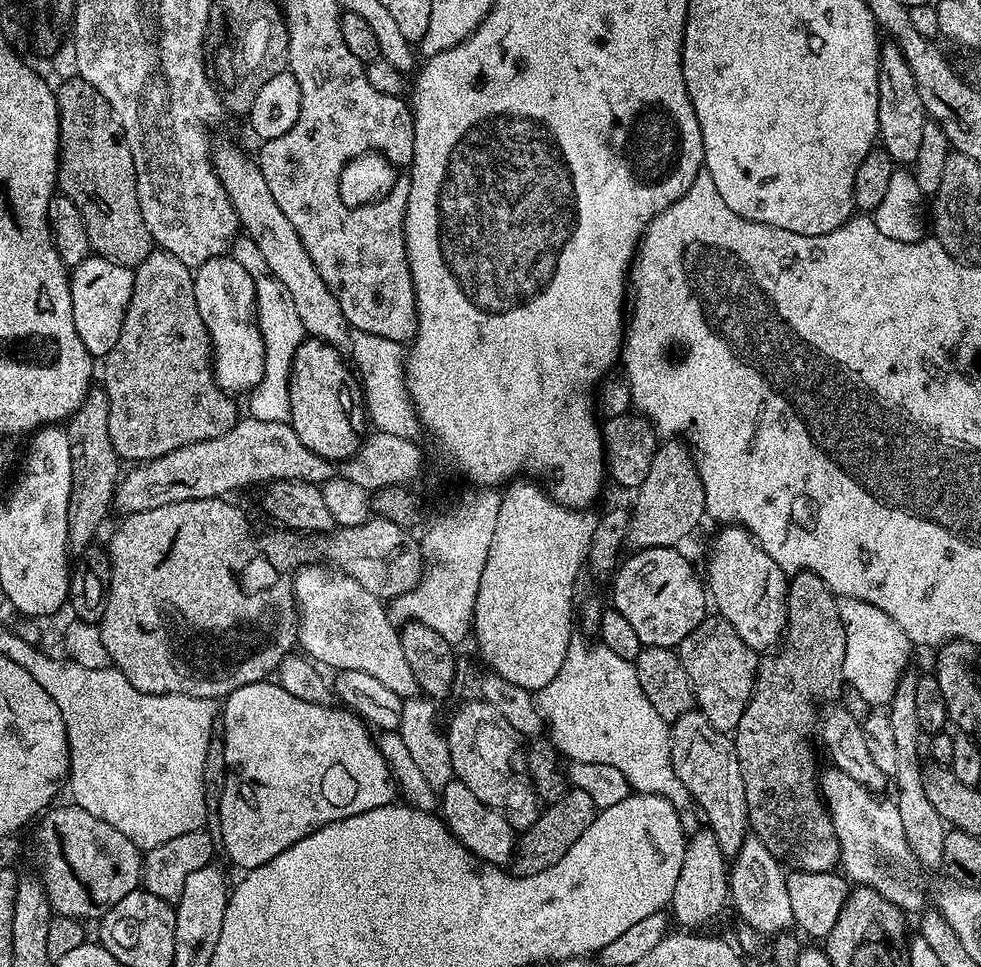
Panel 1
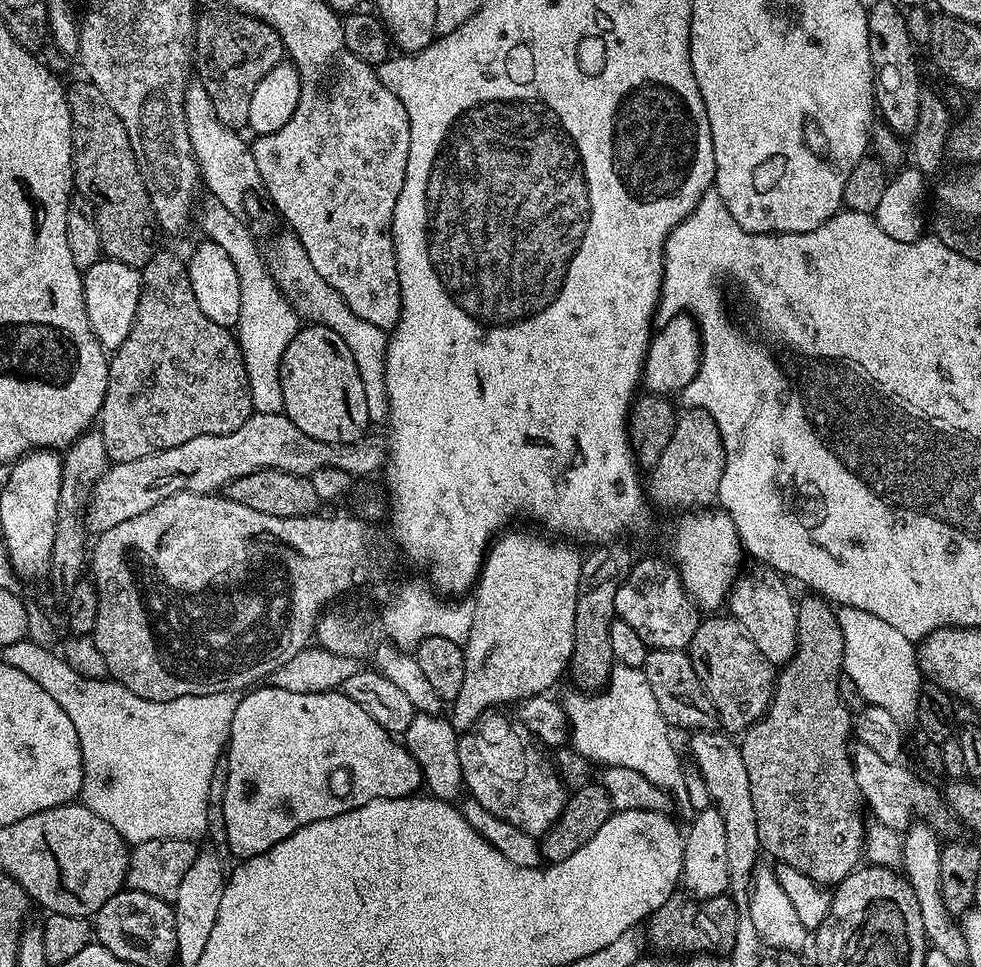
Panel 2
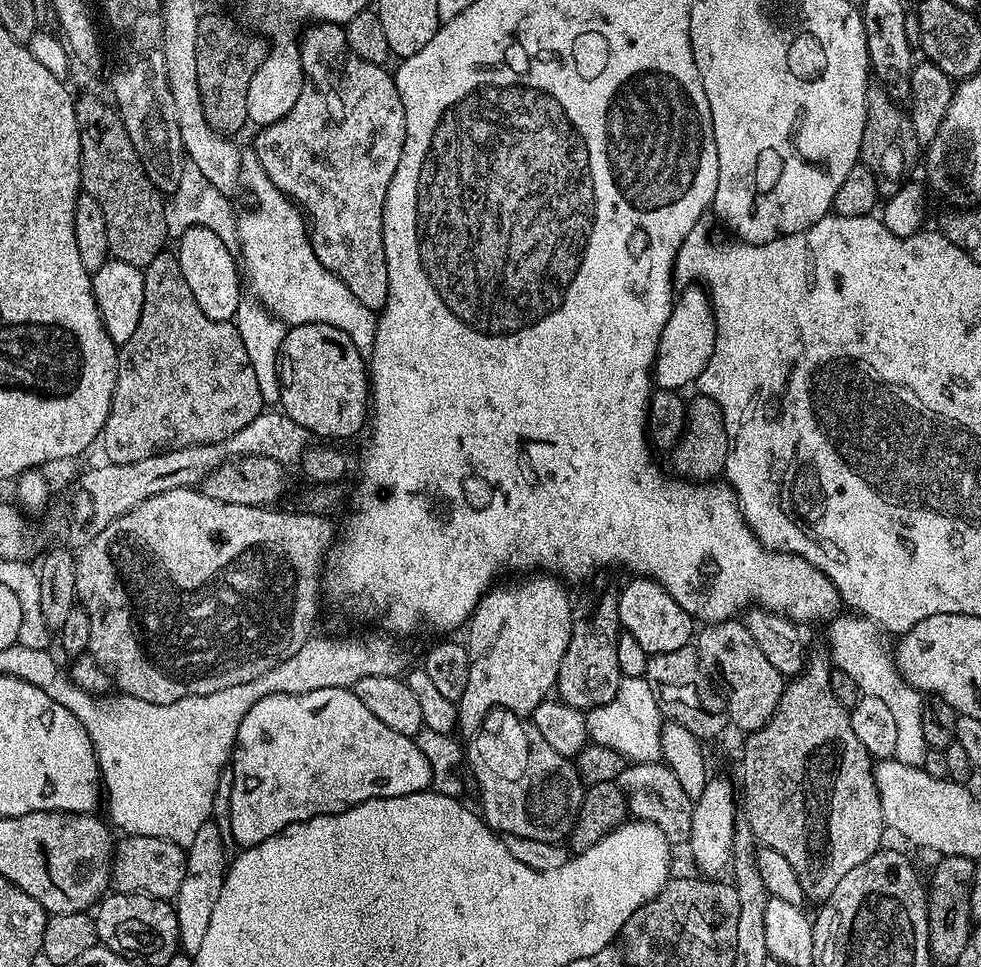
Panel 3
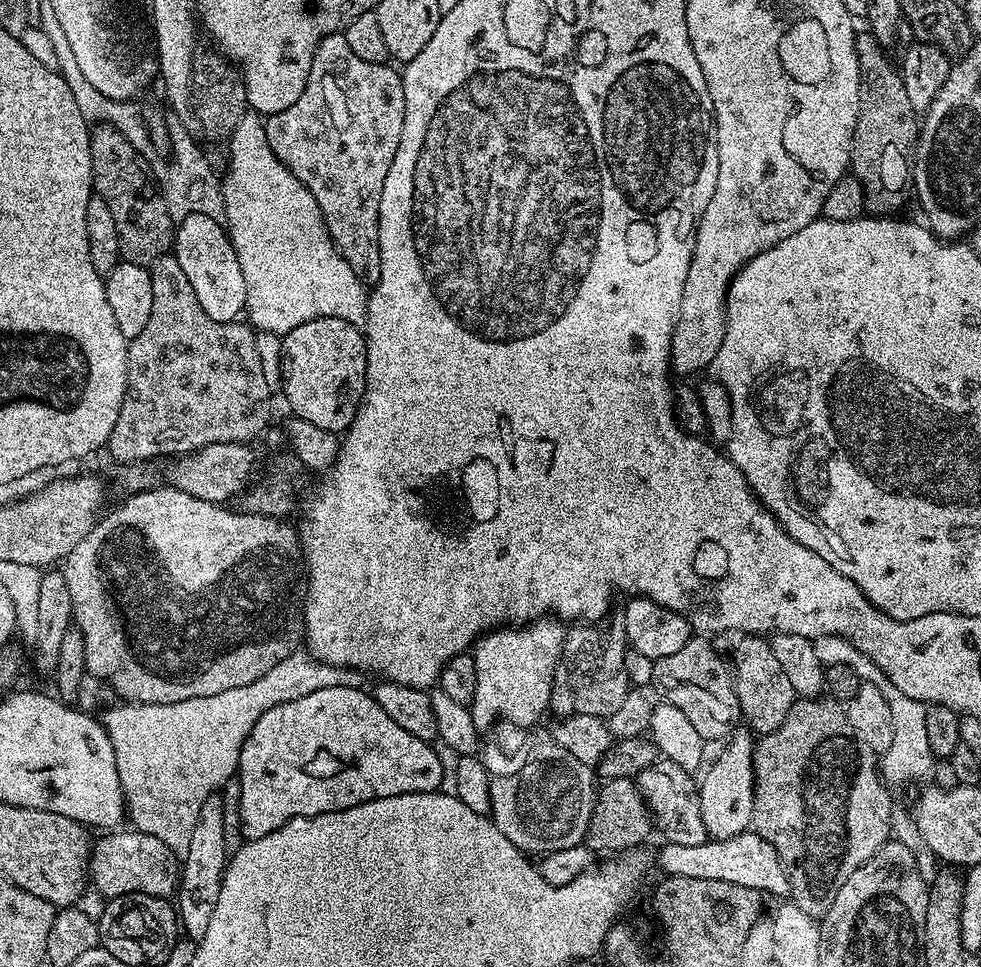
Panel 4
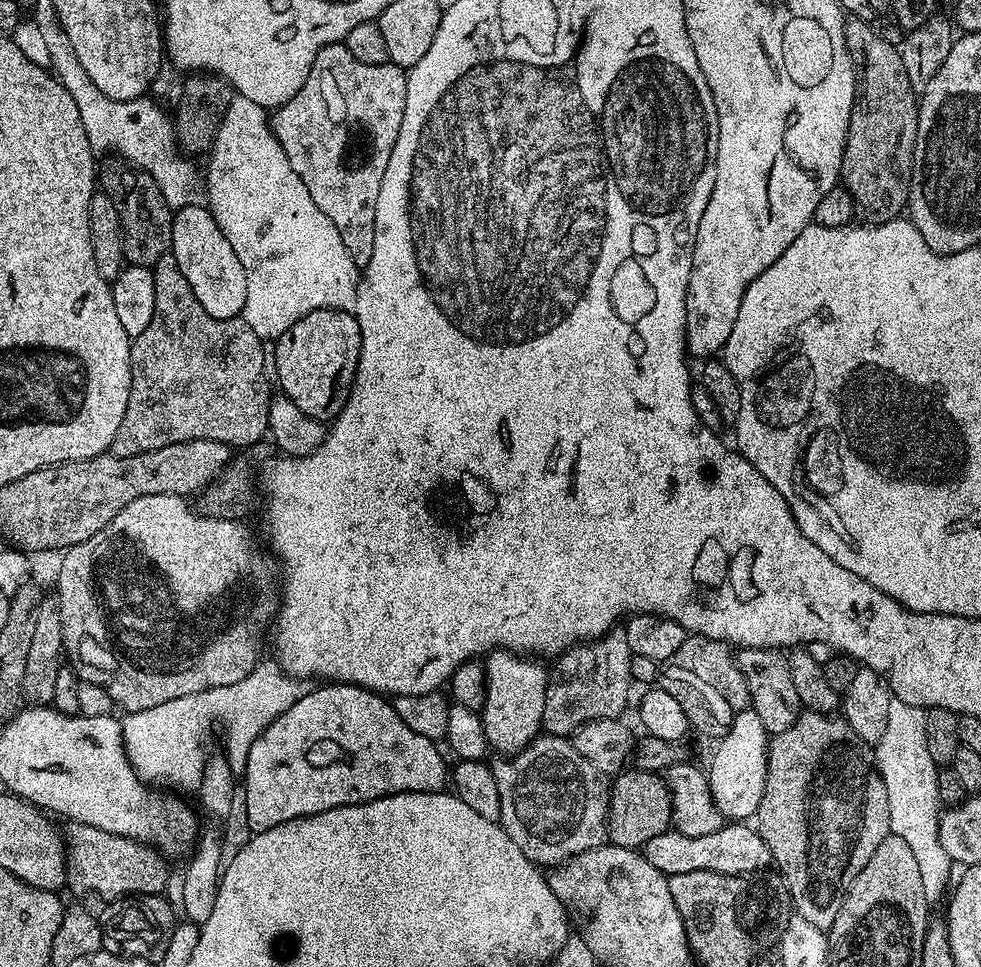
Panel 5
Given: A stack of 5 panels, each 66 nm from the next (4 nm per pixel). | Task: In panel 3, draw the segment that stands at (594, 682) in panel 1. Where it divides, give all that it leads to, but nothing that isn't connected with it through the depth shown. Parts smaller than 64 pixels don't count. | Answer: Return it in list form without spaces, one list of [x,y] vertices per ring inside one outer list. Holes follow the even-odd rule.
[[[630,676],[621,679],[620,689],[609,704],[603,704],[587,713],[588,734],[593,745],[609,747],[634,764],[654,764],[661,759],[660,730],[662,713],[647,679]]]

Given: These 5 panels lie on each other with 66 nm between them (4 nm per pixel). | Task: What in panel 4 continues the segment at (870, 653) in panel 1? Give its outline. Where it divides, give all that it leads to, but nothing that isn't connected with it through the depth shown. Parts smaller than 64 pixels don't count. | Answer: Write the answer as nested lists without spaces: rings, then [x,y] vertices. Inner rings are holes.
[[[819,636],[817,640],[812,641],[812,645],[818,653],[818,662],[822,662],[826,666],[829,664],[850,666],[850,670],[854,670],[854,674],[858,674],[860,681],[878,686],[878,690],[882,690],[886,702],[890,702],[890,715],[894,718],[894,742],[890,742],[890,750],[883,752],[878,760],[878,767],[885,781],[889,785],[895,786],[895,784],[912,784],[915,780],[928,780],[932,775],[934,761],[930,741],[926,738],[928,705],[918,702],[914,698],[906,698],[906,694],[902,694],[902,690],[898,690],[898,686],[894,686],[894,682],[890,682],[890,678],[886,678],[886,674],[881,668],[874,666],[874,662],[870,662],[870,658],[866,658],[866,654],[862,654],[862,650],[858,650],[846,638]]]

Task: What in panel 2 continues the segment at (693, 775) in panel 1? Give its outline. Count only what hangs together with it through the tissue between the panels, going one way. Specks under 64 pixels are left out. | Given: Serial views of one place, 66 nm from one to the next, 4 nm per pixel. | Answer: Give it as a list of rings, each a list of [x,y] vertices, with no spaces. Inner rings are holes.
[[[696,730],[691,736],[688,748],[696,763],[695,771],[704,779],[713,805],[722,814],[722,826],[726,830],[730,895],[737,905],[744,906],[752,891],[752,875],[762,856],[758,826],[754,818],[754,798],[750,798],[750,778],[746,778],[746,762],[742,762],[739,743],[723,731]]]

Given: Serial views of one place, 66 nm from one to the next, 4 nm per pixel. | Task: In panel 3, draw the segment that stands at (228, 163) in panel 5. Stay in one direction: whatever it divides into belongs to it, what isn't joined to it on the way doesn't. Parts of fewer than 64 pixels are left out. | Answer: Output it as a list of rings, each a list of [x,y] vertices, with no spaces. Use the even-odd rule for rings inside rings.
[[[248,150],[242,156],[242,184],[248,187],[250,195],[256,199],[256,209],[239,217],[240,222],[240,247],[238,249],[239,259],[242,261],[243,271],[246,273],[246,284],[252,287],[251,295],[259,300],[273,316],[277,317],[285,326],[294,324],[329,324],[330,326],[338,326],[346,334],[350,334],[350,342],[354,342],[354,346],[358,346],[358,350],[365,354],[371,353],[374,346],[374,338],[376,337],[376,321],[377,313],[373,309],[362,306],[362,302],[358,302],[358,298],[350,292],[350,286],[346,286],[346,282],[339,280],[330,270],[326,270],[326,266],[322,266],[322,262],[318,260],[314,250],[312,249],[312,237],[310,235],[310,225],[306,219],[305,213],[293,201],[289,200],[284,193],[279,192],[270,182],[270,178],[265,174],[259,161],[256,160],[255,151]]]

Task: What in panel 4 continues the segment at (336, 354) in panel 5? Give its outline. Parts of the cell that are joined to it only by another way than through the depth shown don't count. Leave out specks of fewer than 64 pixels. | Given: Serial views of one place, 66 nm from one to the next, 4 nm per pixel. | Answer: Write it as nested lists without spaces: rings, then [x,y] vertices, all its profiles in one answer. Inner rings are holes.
[[[323,316],[294,330],[283,333],[280,342],[280,383],[284,388],[284,400],[288,403],[291,415],[297,420],[311,422],[321,430],[330,430],[337,434],[347,432],[356,413],[356,407],[364,397],[364,375],[366,374],[366,342],[363,331],[357,325],[342,318]]]

